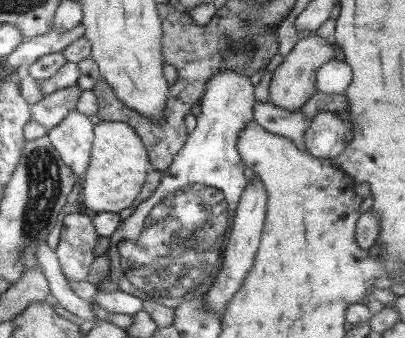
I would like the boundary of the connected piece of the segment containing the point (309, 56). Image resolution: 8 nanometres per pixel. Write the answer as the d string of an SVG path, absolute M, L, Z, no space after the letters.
M317 35L298 39L282 62L274 69L268 87L268 103L292 112L298 110L317 91L317 72L324 63L334 59L332 44Z

